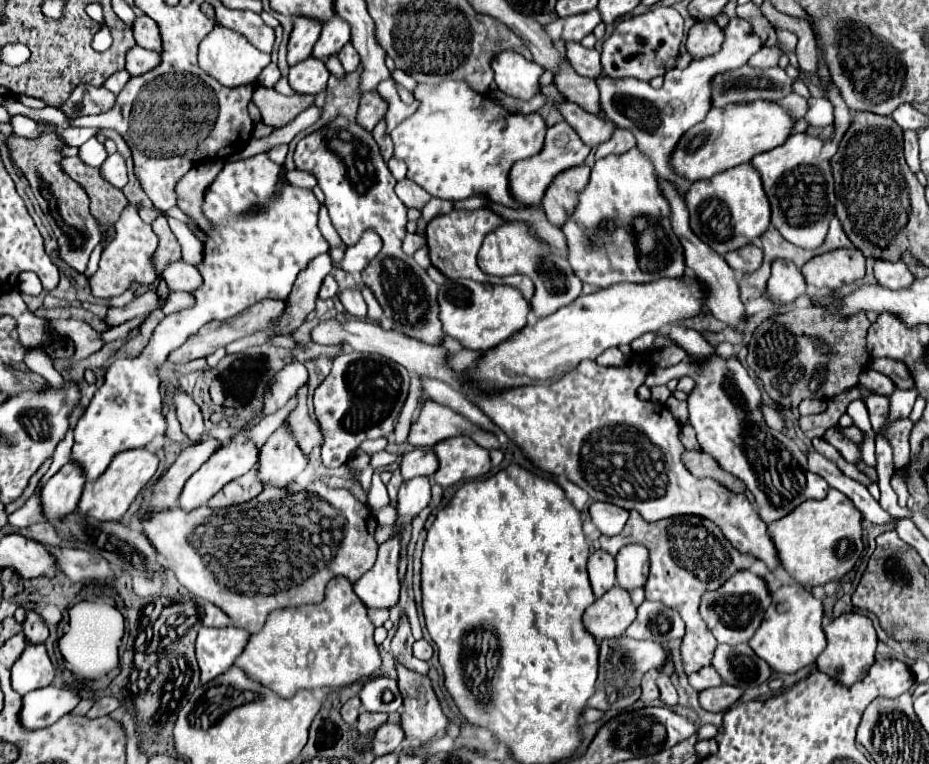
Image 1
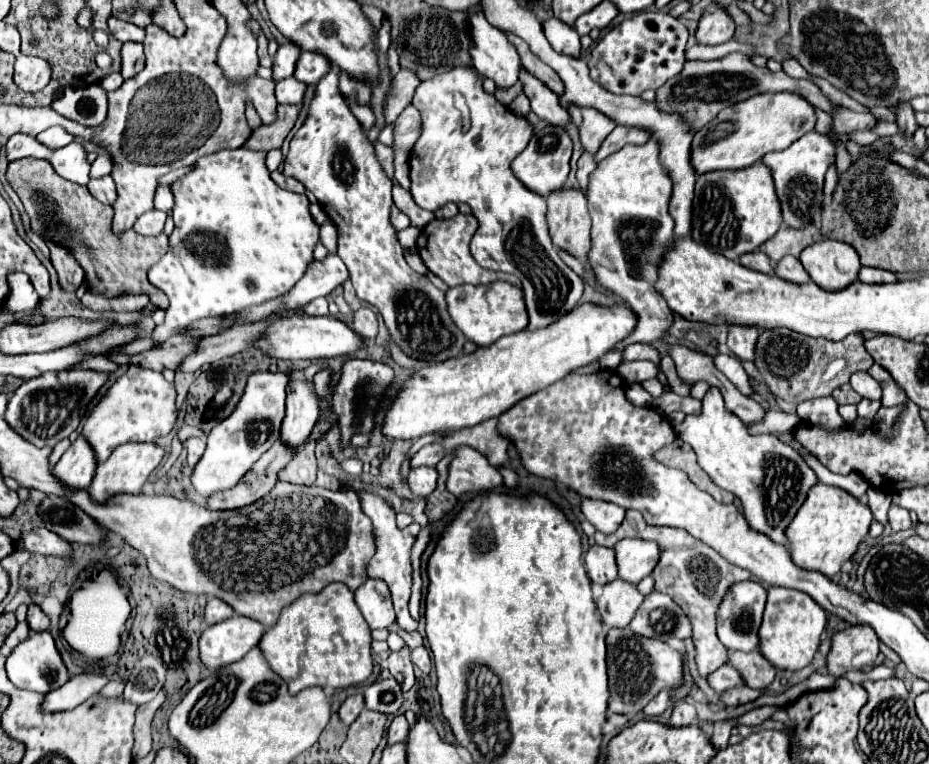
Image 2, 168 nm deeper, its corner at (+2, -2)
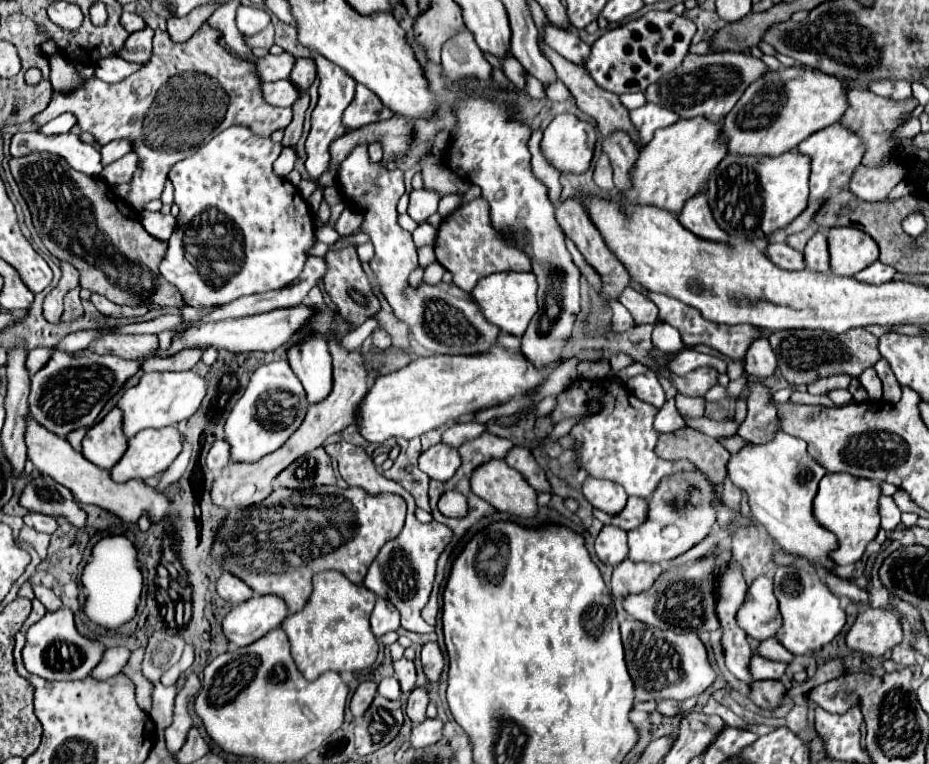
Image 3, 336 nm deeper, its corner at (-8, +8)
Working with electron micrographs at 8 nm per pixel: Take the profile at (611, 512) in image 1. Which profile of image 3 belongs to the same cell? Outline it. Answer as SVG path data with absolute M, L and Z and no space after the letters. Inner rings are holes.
M588 477L582 483L582 495L596 509L602 509L606 513L622 511L622 507L626 505L626 499L628 499L622 485L618 485L614 481L606 481L606 479L596 479L596 477Z

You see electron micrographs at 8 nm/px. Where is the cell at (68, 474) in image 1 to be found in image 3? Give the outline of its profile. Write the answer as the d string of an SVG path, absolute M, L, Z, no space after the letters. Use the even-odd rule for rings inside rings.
M118 407L90 427L82 441L82 453L102 469L112 469L126 449L128 437L122 433L122 411Z

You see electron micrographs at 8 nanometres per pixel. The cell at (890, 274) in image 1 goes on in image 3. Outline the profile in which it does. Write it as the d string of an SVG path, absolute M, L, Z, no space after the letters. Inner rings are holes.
M876 261L870 267L862 269L856 277L858 277L858 281L870 281L870 285L882 285L882 281L890 281L894 277L894 273L896 271L890 265Z

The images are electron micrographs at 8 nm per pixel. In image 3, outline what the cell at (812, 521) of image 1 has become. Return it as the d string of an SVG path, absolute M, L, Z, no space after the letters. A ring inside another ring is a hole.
M826 473L820 481L818 495L814 499L814 515L822 527L832 531L838 537L838 549L832 555L836 565L850 565L860 561L866 551L866 545L878 535L880 515L878 515L878 497L882 489L870 479L860 479L850 473Z

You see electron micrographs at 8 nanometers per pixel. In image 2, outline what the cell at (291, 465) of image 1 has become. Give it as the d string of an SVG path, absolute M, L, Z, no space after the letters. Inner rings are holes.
M292 373L286 399L286 417L280 427L280 443L292 447L292 451L300 449L310 437L316 421L318 401L314 397L314 391L304 379L298 379L298 373Z

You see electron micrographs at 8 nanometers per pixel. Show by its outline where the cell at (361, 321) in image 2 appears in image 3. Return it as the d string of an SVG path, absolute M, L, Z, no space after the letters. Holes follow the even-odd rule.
M376 329L374 333L372 333L372 339L374 339L374 347L378 347L378 349L390 349L392 347L392 341L390 341L390 335L384 331L384 329Z

